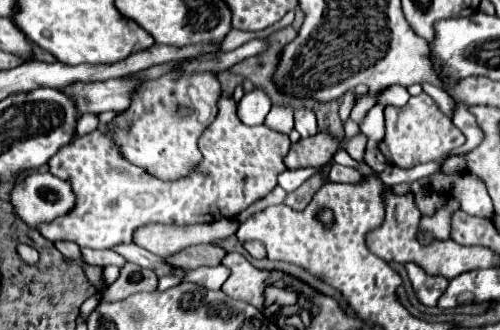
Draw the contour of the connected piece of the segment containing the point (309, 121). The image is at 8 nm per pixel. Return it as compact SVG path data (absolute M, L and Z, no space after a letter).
M299 109L299 111L295 111L295 129L299 131L299 135L303 139L317 135L315 113L311 109Z

